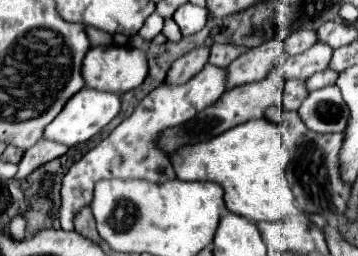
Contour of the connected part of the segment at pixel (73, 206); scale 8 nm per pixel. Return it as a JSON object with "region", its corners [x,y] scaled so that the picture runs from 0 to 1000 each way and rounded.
{"region":[[[575,250],[564,281],[553,281],[531,320],[508,336],[464,336],[447,328],[430,344],[385,414],[380,430],[330,484],[302,539],[291,539],[268,578],[235,602],[218,633],[196,648],[173,703],[173,805],[168,805],[168,875],[179,898],[201,898],[207,844],[218,820],[257,797],[263,719],[291,695],[391,695],[419,711],[464,711],[486,695],[486,656],[475,625],[430,570],[430,547],[447,508],[508,484],[564,438],[575,414],[598,406],[620,359],[631,352],[626,273],[592,250]]]}

